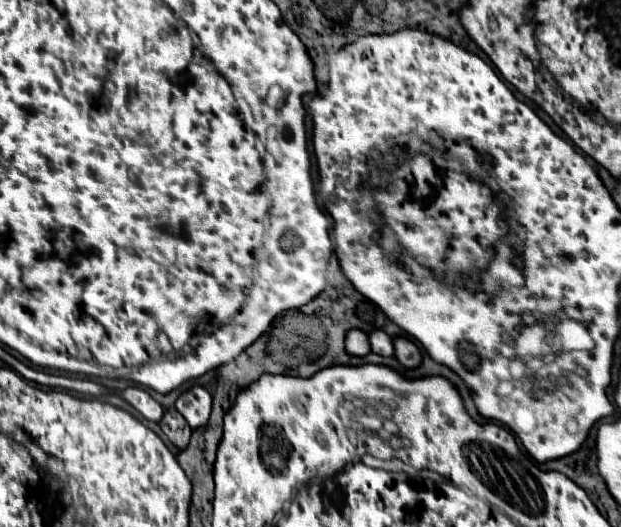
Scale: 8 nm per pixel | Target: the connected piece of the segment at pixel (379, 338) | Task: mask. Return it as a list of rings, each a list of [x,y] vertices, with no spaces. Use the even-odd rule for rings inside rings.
[[[380,329],[370,335],[370,345],[372,345],[372,353],[376,353],[376,355],[382,355],[382,357],[392,357],[394,355],[392,337],[386,335]]]

